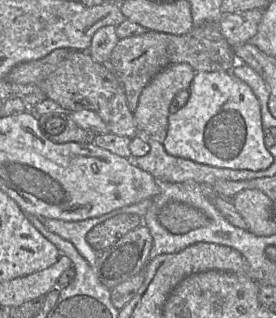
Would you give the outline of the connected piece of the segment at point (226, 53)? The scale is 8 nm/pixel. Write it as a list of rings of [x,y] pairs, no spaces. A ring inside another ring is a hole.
[[[206,22],[194,26],[185,35],[148,30],[140,35],[119,39],[107,64],[119,79],[128,107],[134,112],[142,90],[151,79],[166,67],[177,63],[188,63],[196,72],[231,71],[238,63],[238,57],[222,35],[219,25]]]

